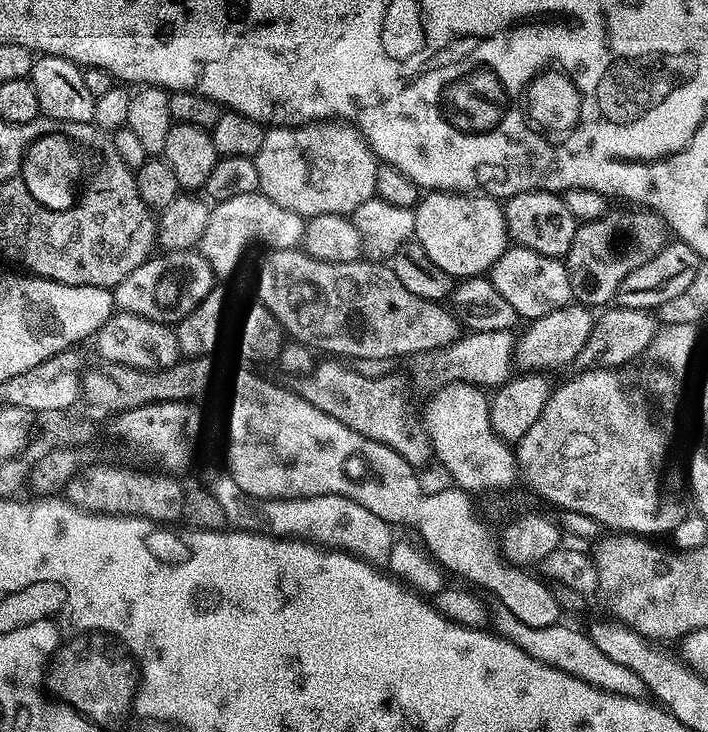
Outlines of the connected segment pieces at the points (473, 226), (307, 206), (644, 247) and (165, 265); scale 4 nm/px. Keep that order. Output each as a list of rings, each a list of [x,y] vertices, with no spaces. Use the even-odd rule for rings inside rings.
[[[429,191],[421,195],[420,203],[414,209],[416,213],[416,235],[418,241],[435,266],[440,266],[453,278],[484,276],[498,258],[510,247],[508,238],[508,218],[504,214],[504,205],[497,197],[466,192]]]
[[[341,119],[313,120],[310,124],[293,124],[291,126],[272,126],[262,138],[262,150],[255,156],[258,166],[258,182],[263,196],[286,210],[294,210],[305,218],[322,214],[338,214],[351,217],[362,206],[362,202],[376,196],[376,169],[378,157],[369,146],[367,139],[361,136],[355,124]]]
[[[616,207],[603,212],[596,220],[583,221],[577,227],[574,242],[566,257],[573,301],[585,306],[604,306],[615,301],[622,278],[630,274],[634,261],[636,264],[646,262],[662,251],[670,240],[668,225],[651,208]]]
[[[161,251],[148,257],[148,261],[138,266],[114,289],[116,308],[121,312],[133,312],[142,318],[150,318],[159,324],[174,326],[185,312],[189,312],[214,287],[212,267],[199,251]]]

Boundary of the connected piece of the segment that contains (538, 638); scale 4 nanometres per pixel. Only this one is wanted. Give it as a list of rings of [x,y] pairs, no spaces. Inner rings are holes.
[[[504,618],[498,632],[504,639],[512,640],[514,646],[526,650],[526,654],[530,654],[532,658],[538,658],[540,662],[546,662],[574,678],[582,678],[592,686],[635,700],[643,700],[649,695],[646,682],[642,682],[642,678],[634,674],[634,670],[626,670],[626,666],[618,666],[618,662],[613,662],[607,654],[602,654],[602,650],[598,650],[598,646],[594,646],[594,642],[588,637],[587,631],[580,629],[579,632],[576,628],[567,628],[566,624],[561,622],[554,626],[526,626],[526,622]]]

